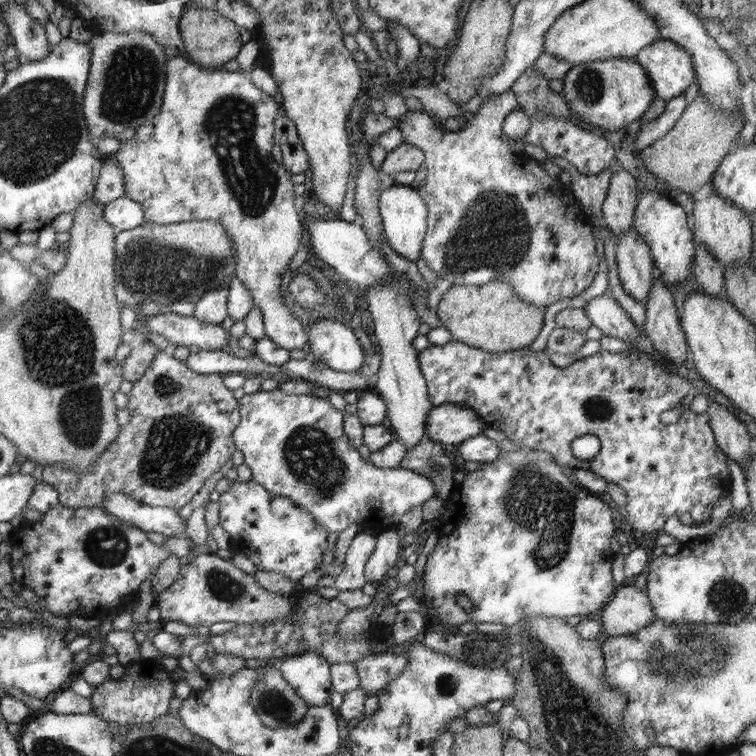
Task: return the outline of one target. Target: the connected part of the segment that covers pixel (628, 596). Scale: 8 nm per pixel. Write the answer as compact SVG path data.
M621 585L617 595L602 612L602 631L608 637L630 635L649 625L656 615L646 592L635 586Z

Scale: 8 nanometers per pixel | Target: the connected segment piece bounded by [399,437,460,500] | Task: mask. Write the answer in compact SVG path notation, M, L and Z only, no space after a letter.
M425 437L416 447L409 450L399 466L430 477L436 484L437 496L445 500L460 474L457 465L444 455L446 452L442 449L442 445Z

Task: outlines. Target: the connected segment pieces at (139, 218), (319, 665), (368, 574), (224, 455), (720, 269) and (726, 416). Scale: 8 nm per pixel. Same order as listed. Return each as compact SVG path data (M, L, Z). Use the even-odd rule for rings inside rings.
M126 195L105 204L104 217L118 233L145 223L144 209Z
M304 652L277 663L280 674L309 706L328 705L330 698L330 664L318 652Z
M397 529L377 532L376 537L375 549L367 560L364 569L366 583L371 584L386 579L388 572L398 565L397 562L400 560L404 548Z
M158 349L150 368L144 373L142 378L139 378L134 383L134 388L126 396L129 402L126 410L130 411L132 419L126 425L122 425L117 439L101 454L101 457L98 458L96 463L92 463L84 472L71 472L67 466L62 466L61 464L51 464L43 470L42 480L56 488L59 494L60 505L65 505L68 508L98 507L104 502L106 495L123 492L131 496L134 500L139 500L142 504L147 504L151 507L166 507L179 510L192 500L192 496L200 490L200 486L204 484L204 480L210 478L212 474L216 474L230 460L230 454L236 450L237 445L234 444L233 432L236 430L236 426L239 425L238 422L241 422L241 414L238 414L238 400L232 396L232 389L224 385L223 378L220 375L196 372L185 361L176 359L174 355L166 354L164 350Z
M708 187L699 194L690 213L690 224L694 224L694 240L698 241L697 260L694 260L694 278L703 292L710 296L725 296L726 266L746 263L751 257L752 240L751 215L746 214L733 202L722 198L714 188Z
M721 402L710 404L708 409L709 423L716 434L720 450L742 467L753 460L754 447L746 425L736 418Z

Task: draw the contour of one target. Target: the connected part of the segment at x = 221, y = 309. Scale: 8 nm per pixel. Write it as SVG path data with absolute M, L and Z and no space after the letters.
M229 284L214 287L195 304L193 316L202 322L221 324L228 317L227 300Z

